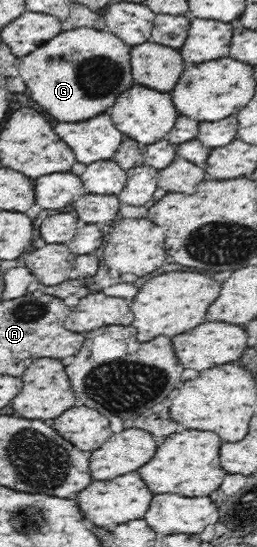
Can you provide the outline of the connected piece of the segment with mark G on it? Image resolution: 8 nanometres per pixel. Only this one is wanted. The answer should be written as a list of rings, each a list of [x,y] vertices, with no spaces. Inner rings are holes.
[[[71,29],[60,32],[44,45],[38,46],[32,53],[20,59],[20,77],[30,89],[30,97],[34,99],[52,119],[62,123],[80,123],[106,114],[114,105],[116,98],[130,89],[134,84],[131,71],[131,45],[124,43],[107,29]]]

